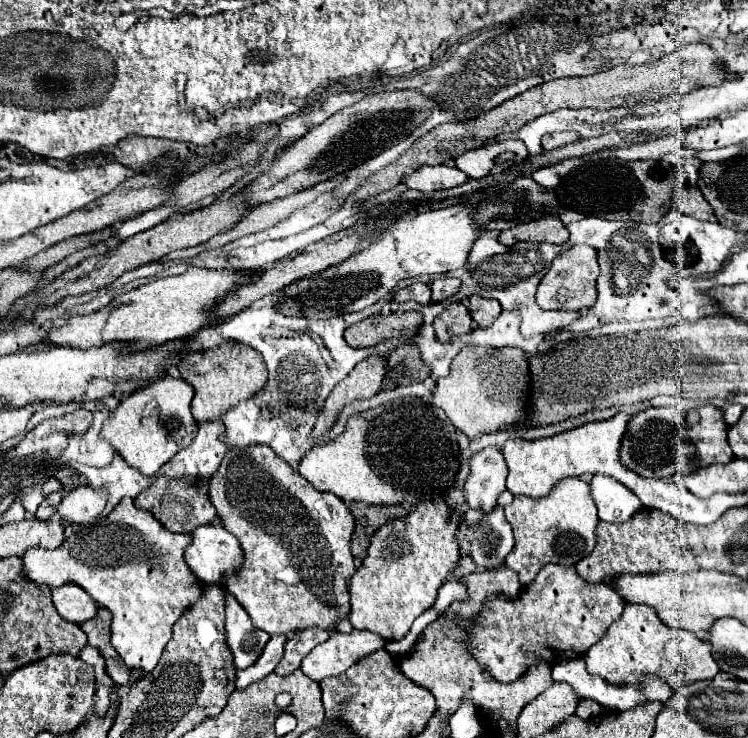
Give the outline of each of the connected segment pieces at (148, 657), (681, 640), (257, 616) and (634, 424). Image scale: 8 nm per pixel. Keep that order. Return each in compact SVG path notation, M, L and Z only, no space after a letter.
M122 498L106 518L100 518L94 524L70 534L56 550L36 548L26 552L22 558L24 574L36 584L80 584L100 606L112 612L112 646L122 656L124 664L128 668L142 668L142 672L152 672L172 636L174 624L192 604L196 604L206 588L184 560L184 552L190 542L190 534L174 534L166 530L150 512L136 508L132 498Z
M626 604L622 616L612 622L600 642L584 654L584 660L588 672L606 678L612 684L626 684L642 680L644 674L658 674L670 682L672 690L696 680L712 678L720 670L706 640L700 640L686 630L668 628L668 624L656 616L656 610L644 604Z
M248 446L226 454L220 470L210 478L210 502L214 504L224 528L236 534L246 552L242 570L230 576L224 586L250 614L256 628L274 634L290 634L300 628L324 628L336 632L336 624L350 612L348 580L356 566L350 554L354 518L346 504L330 492L318 492L306 478L294 472L268 446Z
M678 406L648 408L628 422L620 448L622 464L646 478L672 478L678 472L694 472L714 462L732 462L728 424L716 406L700 406L682 412Z

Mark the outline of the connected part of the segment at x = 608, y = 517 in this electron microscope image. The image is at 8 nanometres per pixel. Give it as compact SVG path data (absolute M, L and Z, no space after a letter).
M596 474L590 482L592 498L598 506L598 518L604 522L626 522L640 508L640 500L636 500L634 492L628 492L624 484L612 480L610 476Z

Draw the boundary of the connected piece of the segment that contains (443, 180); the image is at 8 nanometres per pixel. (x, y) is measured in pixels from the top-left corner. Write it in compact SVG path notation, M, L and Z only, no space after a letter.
M440 164L440 166L424 166L412 176L404 178L404 184L408 188L420 190L420 192L432 192L432 190L444 190L460 186L468 180L464 172L460 172L456 166Z

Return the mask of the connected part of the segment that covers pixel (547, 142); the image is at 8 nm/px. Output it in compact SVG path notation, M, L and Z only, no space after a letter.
M560 132L560 134L548 134L542 138L542 148L544 150L556 150L556 148L562 148L566 144L572 144L576 142L580 136L576 136L574 132Z

